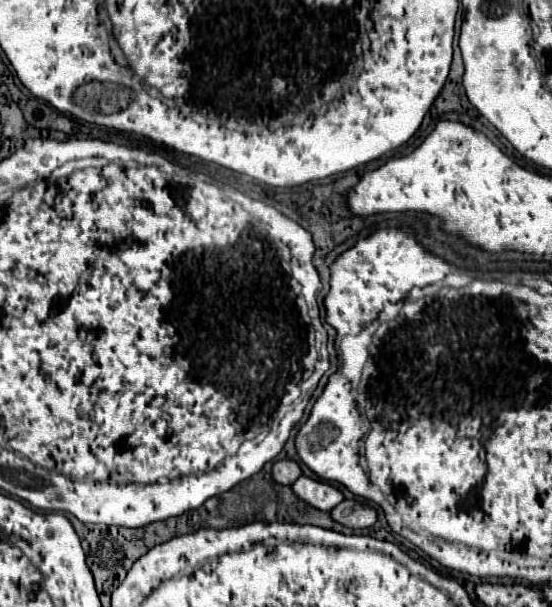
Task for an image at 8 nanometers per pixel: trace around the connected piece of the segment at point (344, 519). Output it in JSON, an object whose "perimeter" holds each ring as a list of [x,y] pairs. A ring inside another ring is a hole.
{"perimeter":[[[342,501],[330,511],[330,517],[350,529],[366,529],[376,523],[376,511],[364,507],[360,501]]]}

